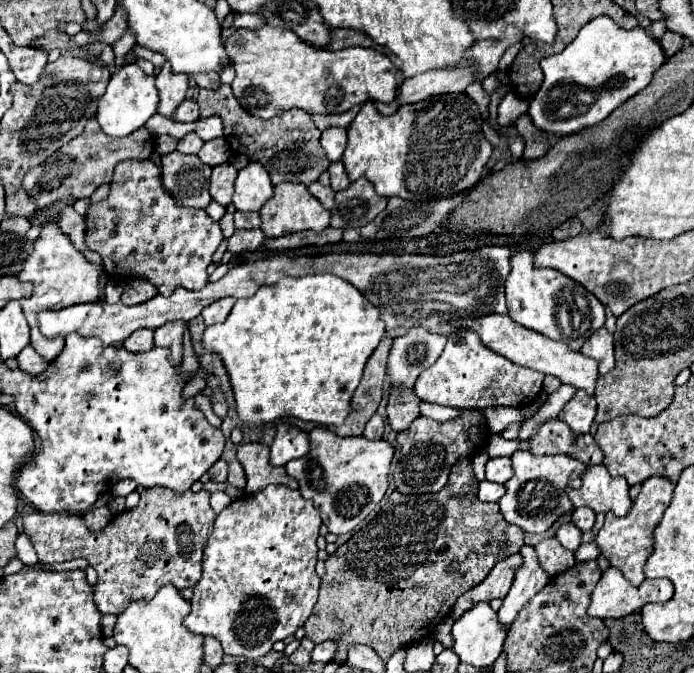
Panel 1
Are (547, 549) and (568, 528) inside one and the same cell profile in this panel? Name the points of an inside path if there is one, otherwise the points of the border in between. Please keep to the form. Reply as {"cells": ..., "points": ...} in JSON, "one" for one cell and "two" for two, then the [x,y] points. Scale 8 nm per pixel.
{"cells":"two","points":[[555,537],[556,540],[558,540],[558,542],[562,544],[562,546],[565,546],[568,550],[571,550],[574,553]]}

